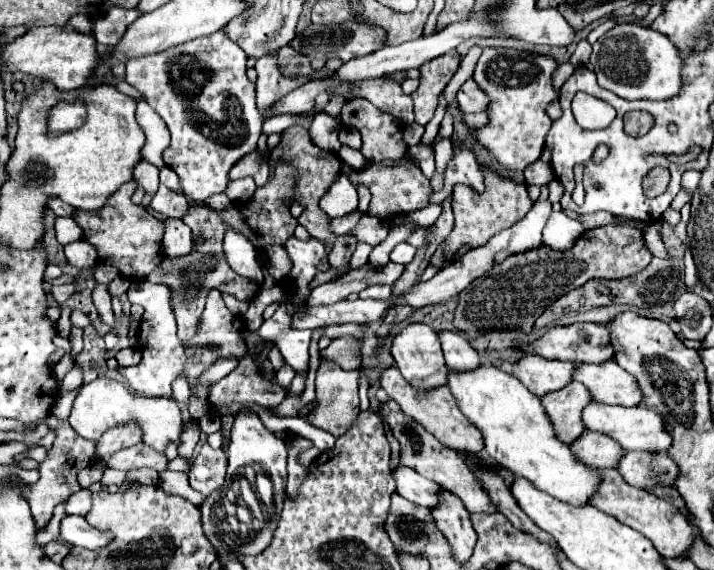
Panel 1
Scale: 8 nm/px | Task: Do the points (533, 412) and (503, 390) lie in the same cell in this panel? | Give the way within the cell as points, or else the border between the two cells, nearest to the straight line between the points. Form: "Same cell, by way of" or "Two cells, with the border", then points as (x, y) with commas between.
Same cell, by way of (516, 407)

